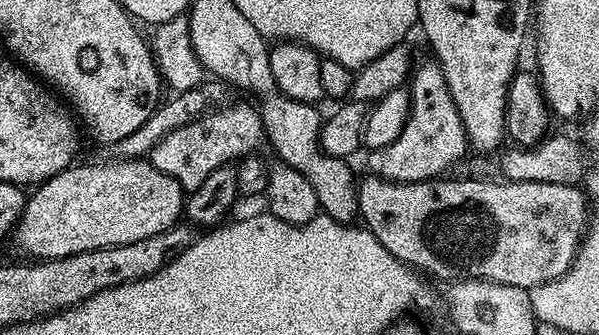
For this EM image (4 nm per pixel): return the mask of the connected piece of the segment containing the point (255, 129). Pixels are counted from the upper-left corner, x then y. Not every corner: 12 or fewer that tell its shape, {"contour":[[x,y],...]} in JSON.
{"contour":[[219,106],[168,133],[148,162],[183,192],[263,146],[262,116]]}

